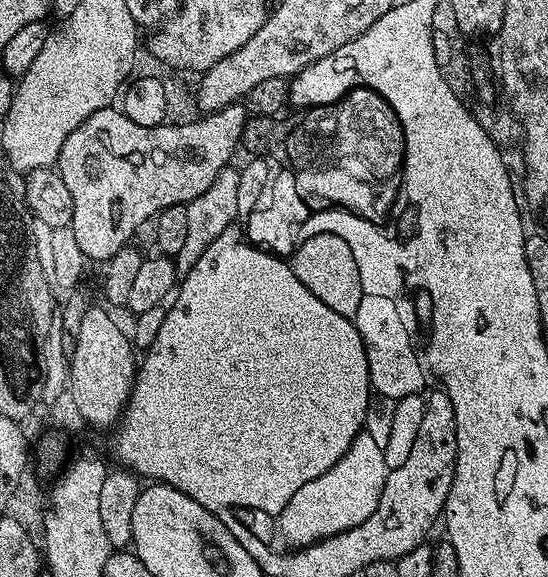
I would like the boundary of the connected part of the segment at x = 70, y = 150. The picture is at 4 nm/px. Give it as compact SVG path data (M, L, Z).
M238 101L212 113L202 114L194 123L166 121L158 127L135 125L116 106L110 105L91 113L75 133L63 141L55 169L71 193L73 222L71 224L86 260L108 261L119 249L130 246L133 234L168 206L188 204L205 193L217 175L230 166L233 150L238 150L247 112Z

